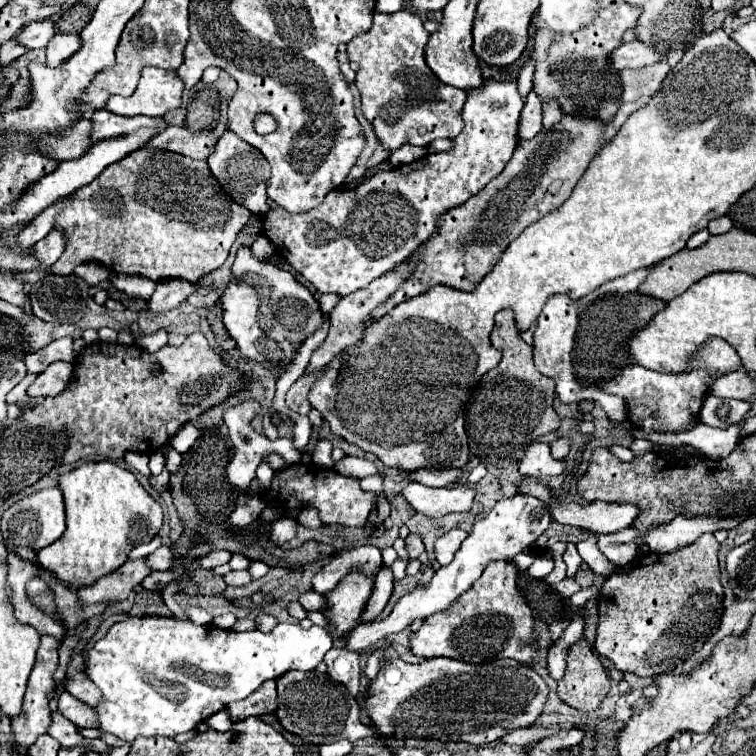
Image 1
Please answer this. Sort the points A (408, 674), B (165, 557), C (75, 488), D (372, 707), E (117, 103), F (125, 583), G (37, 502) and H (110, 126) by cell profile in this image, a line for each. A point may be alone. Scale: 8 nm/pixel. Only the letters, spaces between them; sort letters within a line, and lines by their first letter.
A D
B
C
E
F
G
H

